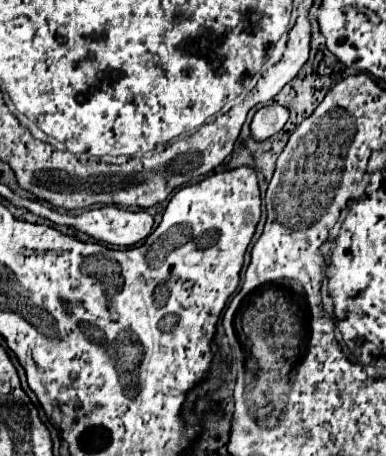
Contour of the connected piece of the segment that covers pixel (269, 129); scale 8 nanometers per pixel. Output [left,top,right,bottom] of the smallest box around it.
[251,105,289,141]

